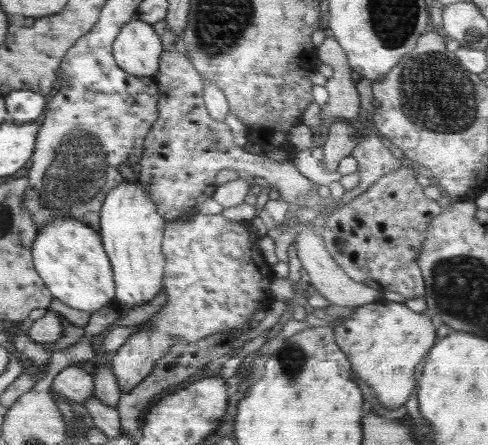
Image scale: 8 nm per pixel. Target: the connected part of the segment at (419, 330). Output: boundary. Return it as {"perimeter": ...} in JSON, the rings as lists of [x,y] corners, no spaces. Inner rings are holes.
{"perimeter":[[[386,299],[356,307],[354,313],[344,318],[338,326],[334,327],[334,341],[340,347],[340,350],[344,352],[346,358],[349,359],[354,374],[360,380],[364,380],[364,384],[372,387],[372,390],[378,396],[378,400],[380,400],[380,404],[384,408],[388,408],[388,410],[396,410],[408,400],[413,392],[412,389],[415,387],[414,384],[417,384],[418,381],[414,376],[416,364],[420,364],[420,361],[435,345],[436,340],[436,328],[425,311],[417,313],[404,303]]]}

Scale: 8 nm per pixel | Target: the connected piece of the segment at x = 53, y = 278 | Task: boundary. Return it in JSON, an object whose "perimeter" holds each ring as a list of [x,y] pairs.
{"perimeter":[[[61,217],[38,232],[33,243],[33,266],[46,286],[62,304],[80,310],[96,312],[114,298],[113,268],[105,250],[100,232],[90,228],[86,222]]]}

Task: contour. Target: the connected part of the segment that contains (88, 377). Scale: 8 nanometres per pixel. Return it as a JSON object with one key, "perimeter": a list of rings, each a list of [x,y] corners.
{"perimeter":[[[74,364],[54,377],[52,390],[67,399],[84,404],[90,395],[94,395],[94,378],[92,374]]]}

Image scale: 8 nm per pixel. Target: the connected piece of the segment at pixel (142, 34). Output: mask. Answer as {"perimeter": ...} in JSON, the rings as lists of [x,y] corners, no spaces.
{"perimeter":[[[136,16],[122,26],[121,33],[113,42],[113,54],[118,66],[134,78],[155,78],[162,51],[161,38],[152,25]]]}

